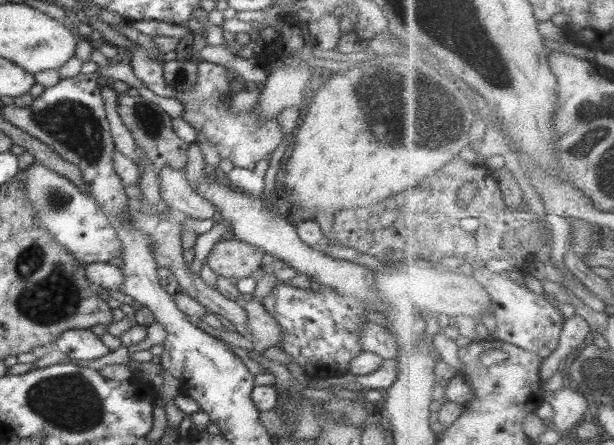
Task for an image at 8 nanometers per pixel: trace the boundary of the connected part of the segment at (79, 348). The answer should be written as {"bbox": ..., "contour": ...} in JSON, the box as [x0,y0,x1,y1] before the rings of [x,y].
{"bbox":[55,329,111,360],"contour":[[[90,329],[65,330],[55,342],[60,352],[76,360],[96,360],[111,352]]]}

